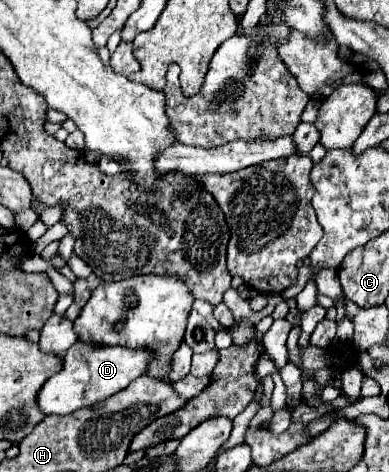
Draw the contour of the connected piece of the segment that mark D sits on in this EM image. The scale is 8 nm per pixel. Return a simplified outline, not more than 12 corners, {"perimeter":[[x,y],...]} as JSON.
{"perimeter":[[76,342],[38,392],[72,414],[144,376],[148,348]]}

